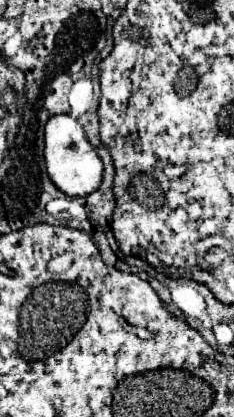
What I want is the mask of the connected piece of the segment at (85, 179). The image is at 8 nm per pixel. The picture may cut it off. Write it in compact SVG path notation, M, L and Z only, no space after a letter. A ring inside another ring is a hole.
M56 114L46 124L46 148L44 148L46 168L52 182L70 198L80 198L96 192L102 184L104 164L96 154L94 146L90 146L84 128L68 114Z

